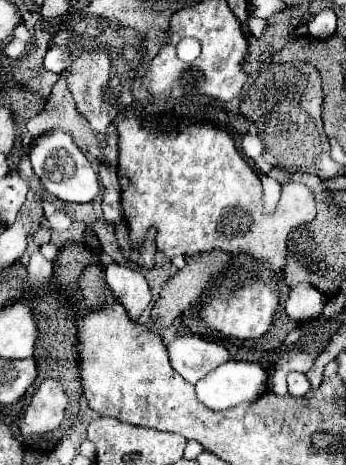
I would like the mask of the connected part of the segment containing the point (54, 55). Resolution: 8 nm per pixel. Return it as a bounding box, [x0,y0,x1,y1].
[44,47,72,73]

